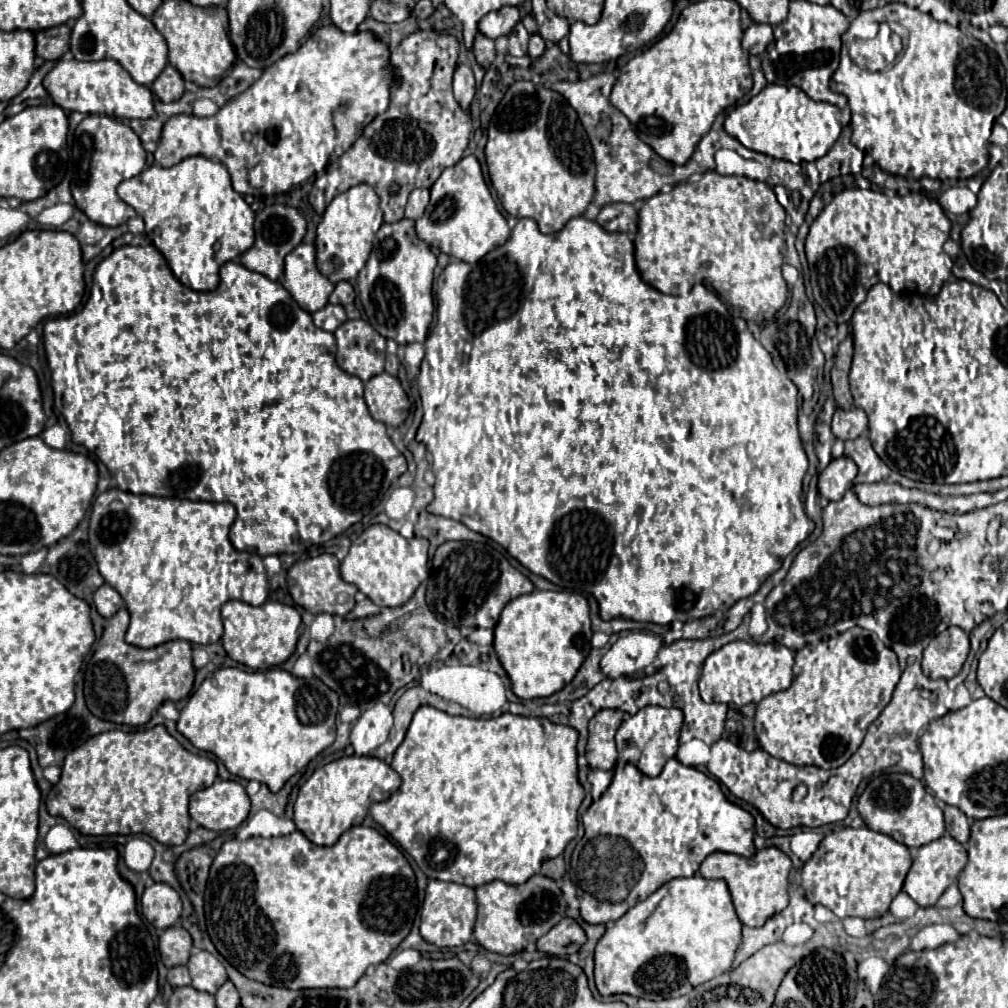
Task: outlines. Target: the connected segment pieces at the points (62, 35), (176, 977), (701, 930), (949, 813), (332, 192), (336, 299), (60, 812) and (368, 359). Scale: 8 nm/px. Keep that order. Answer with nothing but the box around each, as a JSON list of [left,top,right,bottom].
[[35,24,71,60],[167,966,191,988],[595,874,741,1000],[943,806,969,844],[309,30,471,222],[329,282,355,306],[47,726,217,846],[335,320,387,382]]

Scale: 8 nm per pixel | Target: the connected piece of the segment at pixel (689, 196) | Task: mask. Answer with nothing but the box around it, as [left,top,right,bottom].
[635,170,788,324]

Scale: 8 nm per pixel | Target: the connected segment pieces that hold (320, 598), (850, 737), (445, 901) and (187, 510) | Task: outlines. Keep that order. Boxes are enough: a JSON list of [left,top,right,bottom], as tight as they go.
[[287,554,357,616],[755,628,901,770],[421,880,477,948],[89,488,267,648]]

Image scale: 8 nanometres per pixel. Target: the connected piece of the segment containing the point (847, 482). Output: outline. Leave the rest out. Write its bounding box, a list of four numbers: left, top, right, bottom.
[819,458,857,500]

